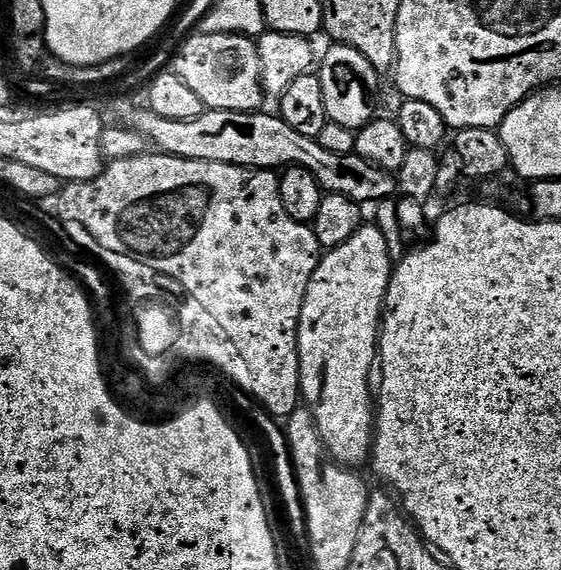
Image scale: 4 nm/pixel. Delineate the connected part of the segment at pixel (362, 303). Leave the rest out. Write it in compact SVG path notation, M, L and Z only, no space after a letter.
M364 226L341 246L330 249L320 259L305 294L299 323L299 391L311 411L319 437L332 460L344 466L366 465L371 455L375 431L373 407L373 369L377 364L379 334L383 323L383 301L391 281L393 261L385 246L385 234L374 226Z

